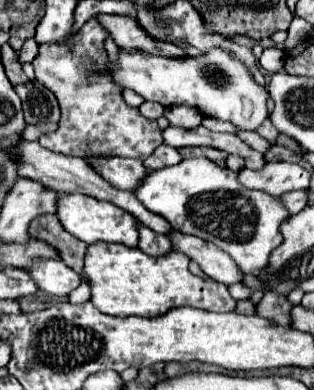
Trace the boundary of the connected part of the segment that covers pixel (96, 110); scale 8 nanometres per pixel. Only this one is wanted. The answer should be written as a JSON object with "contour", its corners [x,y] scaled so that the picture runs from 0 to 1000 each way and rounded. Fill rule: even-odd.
{"contour":[[[290,46],[239,87],[226,118],[124,118],[124,138],[105,154],[118,210],[156,226],[194,267],[188,333],[137,344],[124,369],[150,374],[150,385],[239,400],[341,395],[455,410],[519,364],[513,333],[494,308],[468,308],[436,277],[404,272],[385,251],[379,221],[366,221],[334,190],[347,174],[344,138],[328,123],[334,97],[341,77]]]}

